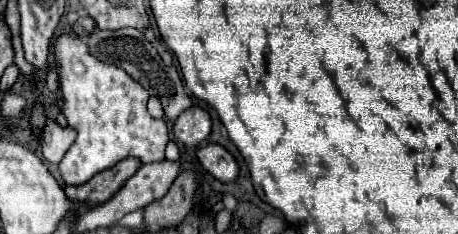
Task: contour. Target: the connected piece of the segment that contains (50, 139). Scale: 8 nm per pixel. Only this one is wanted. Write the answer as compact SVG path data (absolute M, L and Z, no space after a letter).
M47 120L47 126L43 128L43 132L39 136L45 160L51 164L59 164L61 158L65 156L65 152L75 142L75 136L77 136L77 132L73 128L69 128L69 126L61 128L53 120Z

